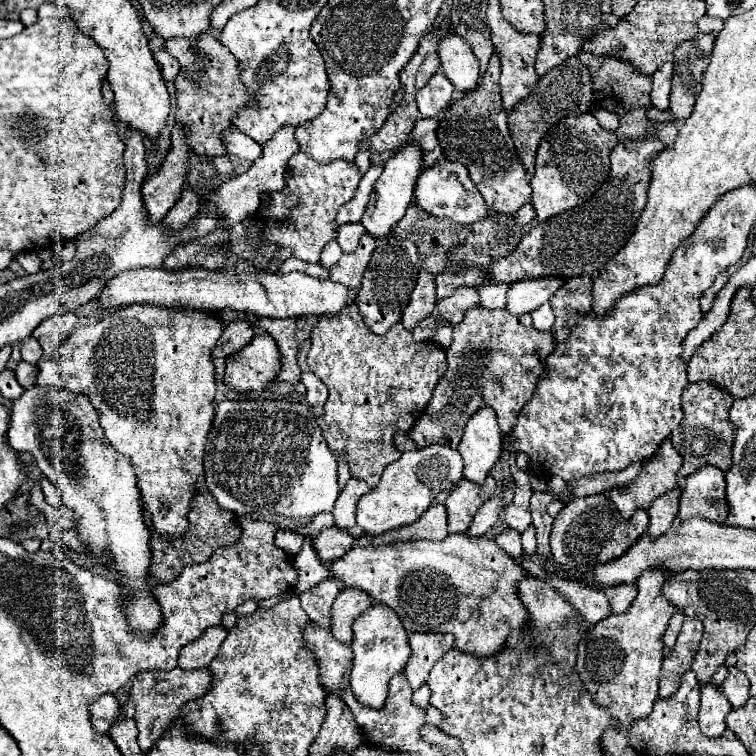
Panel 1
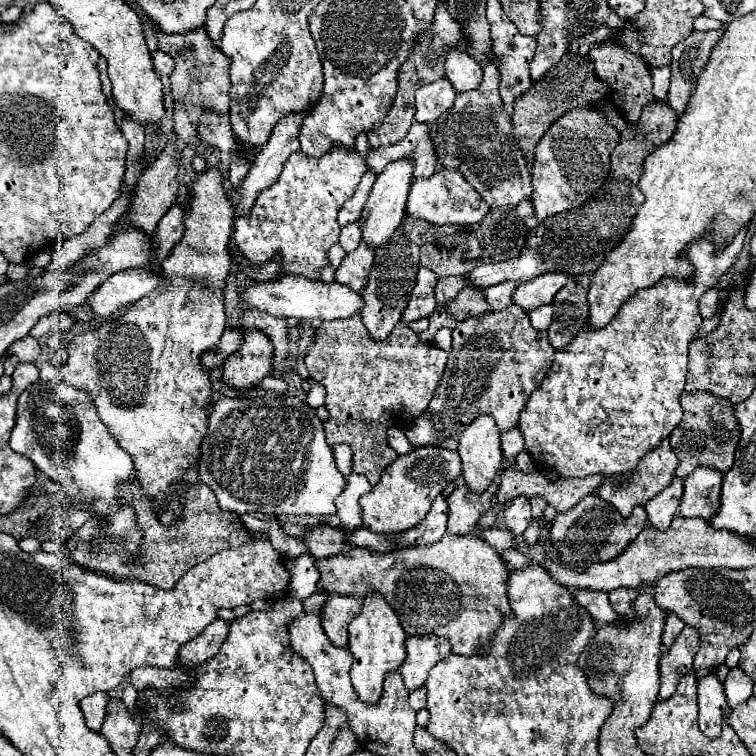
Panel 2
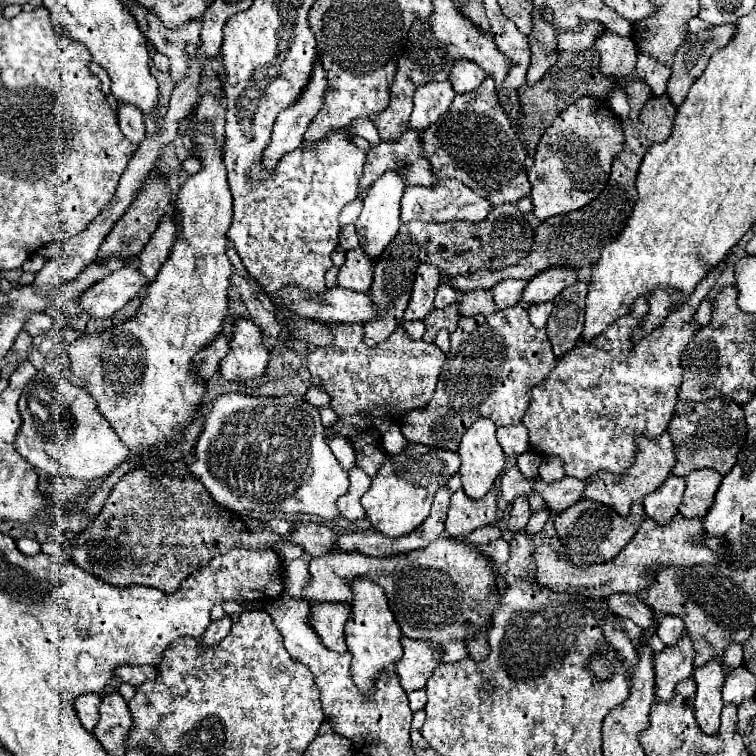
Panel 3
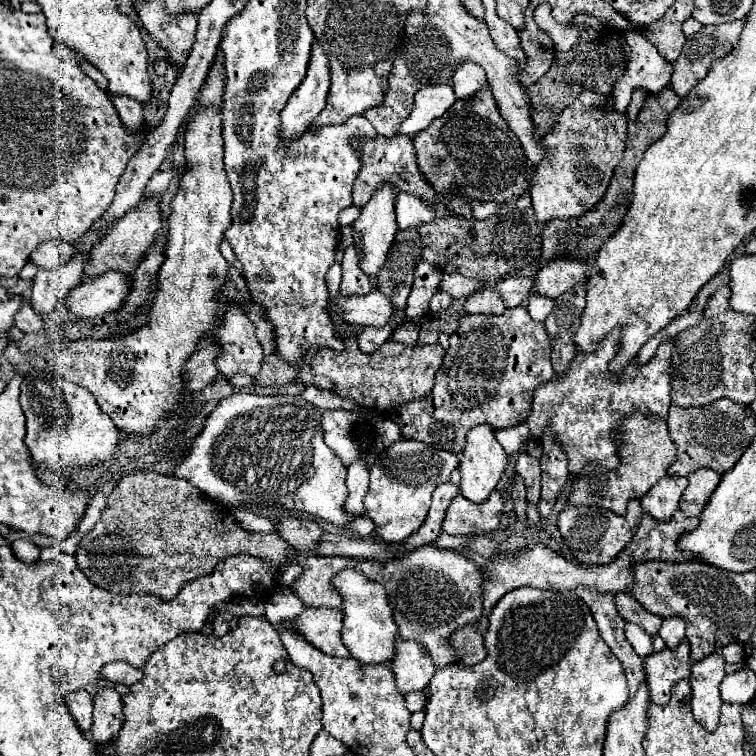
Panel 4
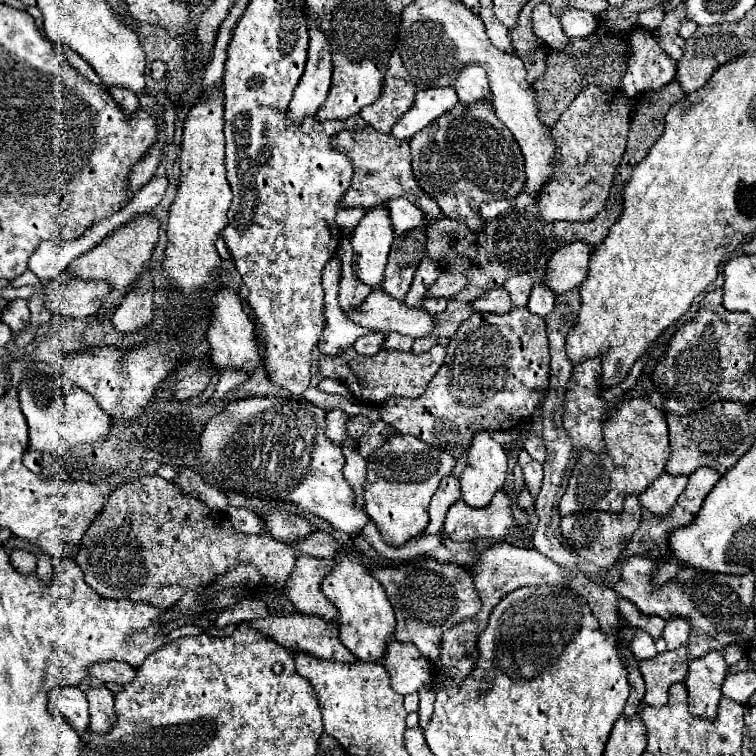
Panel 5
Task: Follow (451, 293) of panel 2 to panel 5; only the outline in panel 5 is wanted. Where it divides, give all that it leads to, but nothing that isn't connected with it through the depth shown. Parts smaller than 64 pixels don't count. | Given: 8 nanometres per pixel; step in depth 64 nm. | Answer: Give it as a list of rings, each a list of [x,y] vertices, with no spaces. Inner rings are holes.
[[[428,298],[424,300],[424,308],[430,312],[430,314],[440,314],[446,310],[446,298]]]

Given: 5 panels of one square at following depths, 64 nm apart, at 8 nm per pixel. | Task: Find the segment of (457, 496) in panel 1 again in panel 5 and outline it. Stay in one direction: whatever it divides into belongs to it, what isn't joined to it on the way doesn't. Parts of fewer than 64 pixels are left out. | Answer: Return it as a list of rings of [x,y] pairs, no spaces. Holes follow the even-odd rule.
[[[498,490],[494,500],[486,506],[486,508],[470,508],[468,504],[464,504],[462,500],[454,502],[446,514],[446,522],[444,522],[444,530],[446,534],[454,540],[454,542],[466,542],[466,540],[478,540],[478,538],[498,538],[498,540],[512,540],[512,538],[532,538],[532,530],[518,526],[512,518],[512,500],[508,498],[508,492]]]

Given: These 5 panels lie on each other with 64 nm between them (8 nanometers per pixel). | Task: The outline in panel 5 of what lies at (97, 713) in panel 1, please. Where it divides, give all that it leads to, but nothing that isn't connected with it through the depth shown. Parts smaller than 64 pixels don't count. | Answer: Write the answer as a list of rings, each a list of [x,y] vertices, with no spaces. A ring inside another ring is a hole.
[[[76,686],[54,688],[50,692],[48,708],[54,716],[66,720],[80,734],[84,730],[88,730],[88,724],[90,724],[88,700],[86,700],[86,694],[80,688],[76,688]]]

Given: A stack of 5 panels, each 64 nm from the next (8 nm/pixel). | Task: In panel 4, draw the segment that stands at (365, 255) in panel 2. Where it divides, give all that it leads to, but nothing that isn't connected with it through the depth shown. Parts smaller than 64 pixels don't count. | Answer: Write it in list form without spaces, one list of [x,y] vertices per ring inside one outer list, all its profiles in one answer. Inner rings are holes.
[[[354,246],[344,248],[342,256],[342,284],[340,284],[340,294],[344,298],[348,296],[366,296],[372,292],[372,282],[370,278],[360,272],[360,254],[354,250]]]

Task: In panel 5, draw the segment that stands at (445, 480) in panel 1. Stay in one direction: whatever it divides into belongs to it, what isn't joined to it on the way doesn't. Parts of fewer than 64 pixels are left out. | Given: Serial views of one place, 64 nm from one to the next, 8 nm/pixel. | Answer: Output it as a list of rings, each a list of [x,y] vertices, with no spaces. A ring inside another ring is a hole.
[[[394,434],[374,450],[366,470],[364,508],[388,546],[404,546],[410,538],[424,532],[428,526],[428,504],[440,480],[452,472],[454,464],[456,460],[450,454],[406,434]]]

